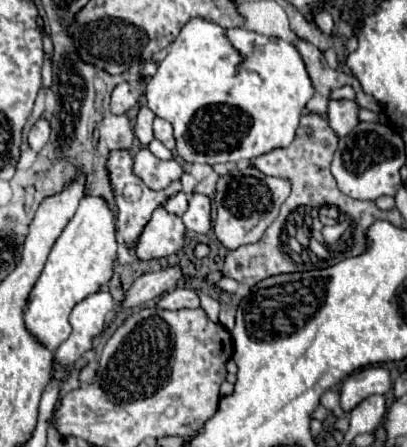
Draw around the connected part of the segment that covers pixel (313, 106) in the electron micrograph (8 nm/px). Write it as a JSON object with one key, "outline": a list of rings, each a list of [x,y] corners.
{"outline":[[[297,39],[295,43],[297,51],[301,53],[305,65],[307,65],[307,71],[309,71],[309,77],[313,81],[313,87],[315,87],[315,95],[311,97],[311,101],[307,103],[307,109],[313,111],[313,113],[321,113],[325,115],[327,111],[327,103],[329,103],[329,91],[335,89],[335,87],[343,87],[347,85],[347,75],[341,73],[341,71],[335,71],[327,65],[323,53],[311,45],[309,41],[305,39]]]}

